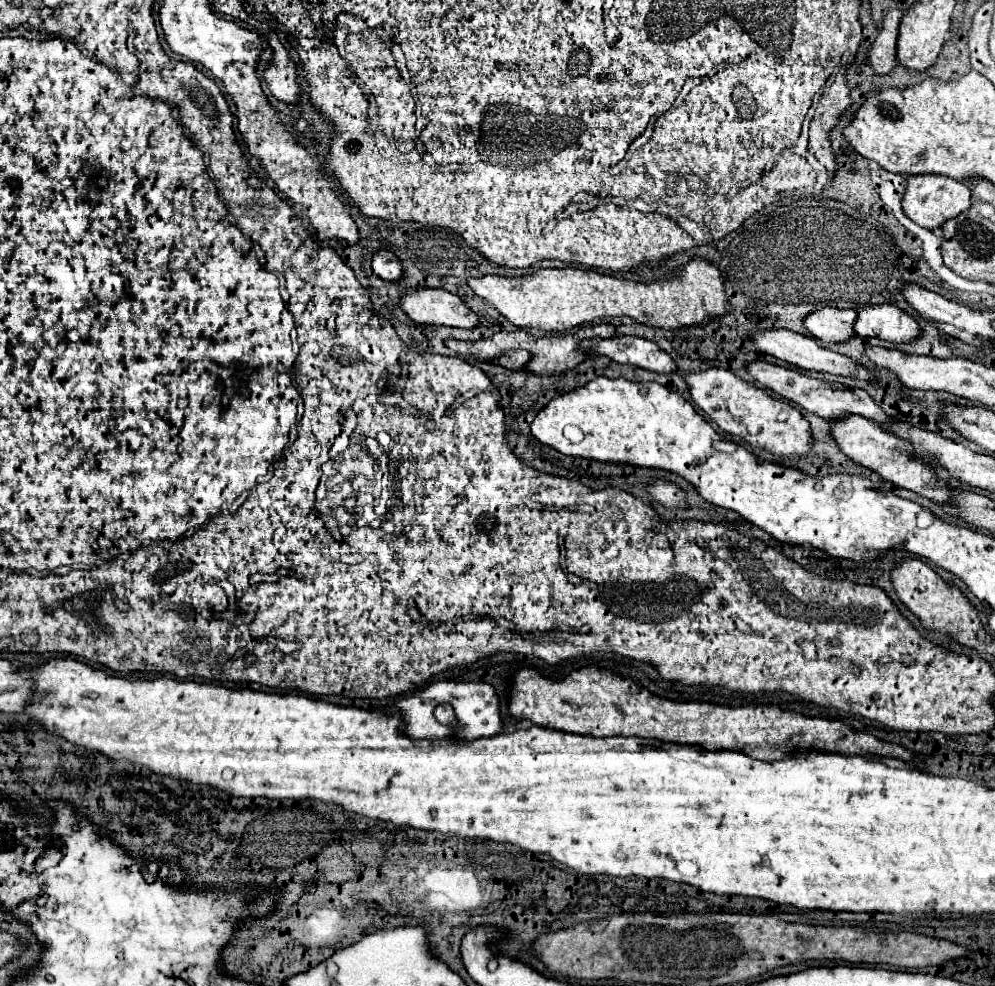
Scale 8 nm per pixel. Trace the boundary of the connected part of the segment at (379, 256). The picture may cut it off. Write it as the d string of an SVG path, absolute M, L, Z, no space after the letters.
M380 250L374 254L374 260L372 260L372 270L376 276L388 280L388 282L398 282L402 278L402 262L396 258L394 252L390 250Z

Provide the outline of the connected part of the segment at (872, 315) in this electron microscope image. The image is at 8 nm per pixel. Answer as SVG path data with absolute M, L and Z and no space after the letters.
M894 304L860 308L854 328L856 334L862 338L876 336L896 344L908 344L922 334L918 322Z

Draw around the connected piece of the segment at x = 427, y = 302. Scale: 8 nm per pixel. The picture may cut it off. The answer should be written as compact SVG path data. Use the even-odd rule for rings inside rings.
M424 288L410 292L402 298L400 308L418 324L452 326L452 328L476 328L478 316L446 290Z

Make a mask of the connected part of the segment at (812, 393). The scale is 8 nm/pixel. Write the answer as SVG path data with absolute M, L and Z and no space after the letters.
M750 362L748 364L748 374L752 376L752 380L756 380L760 386L774 390L776 394L780 394L782 398L794 402L796 406L800 406L806 412L812 412L824 420L832 420L838 422L840 418L846 418L848 414L858 414L862 418L868 418L876 424L884 424L884 422L894 422L894 418L890 418L864 390L850 390L842 384L832 384L826 380L816 380L810 378L806 374L800 374L792 368L782 368L782 366L774 366L768 362Z

